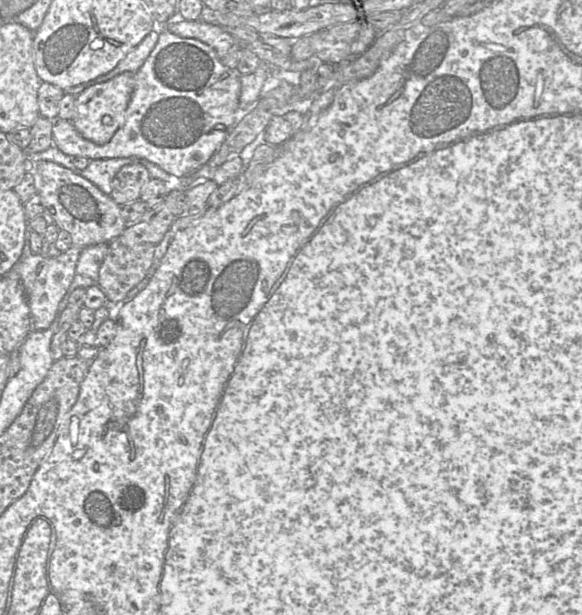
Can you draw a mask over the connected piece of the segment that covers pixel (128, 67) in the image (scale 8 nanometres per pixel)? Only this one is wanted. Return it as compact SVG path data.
M159 28L150 32L135 48L133 48L110 72L91 81L64 89L65 94L77 96L86 88L97 83L103 83L126 72L135 73L145 62L155 47L159 36Z

